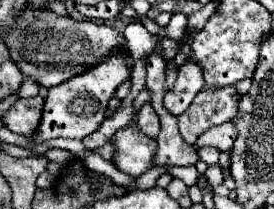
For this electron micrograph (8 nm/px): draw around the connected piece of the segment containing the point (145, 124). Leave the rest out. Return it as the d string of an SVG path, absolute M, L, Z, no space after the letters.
M149 103L141 107L137 125L139 125L139 129L141 129L147 137L151 137L151 139L157 137L157 133L159 133L159 117L157 117L155 109L153 109Z

